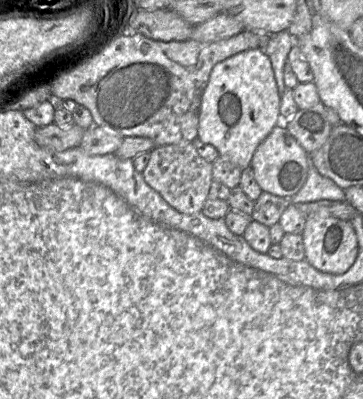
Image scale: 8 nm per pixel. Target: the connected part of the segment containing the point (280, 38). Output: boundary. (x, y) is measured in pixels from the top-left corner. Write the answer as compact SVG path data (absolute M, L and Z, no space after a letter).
M282 31L270 34L264 45L263 51L270 59L280 98L286 90L283 80L283 69L287 62L288 53L294 44L295 39L289 32Z

